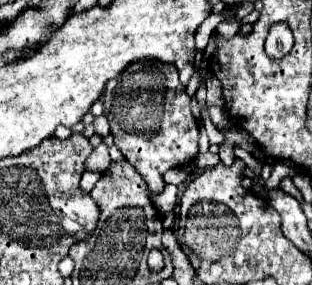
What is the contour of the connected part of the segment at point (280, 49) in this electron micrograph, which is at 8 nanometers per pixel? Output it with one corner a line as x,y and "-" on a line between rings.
278,22
270,28
268,38
266,38
266,54
270,58
282,58
292,50
294,38
290,28
284,22

